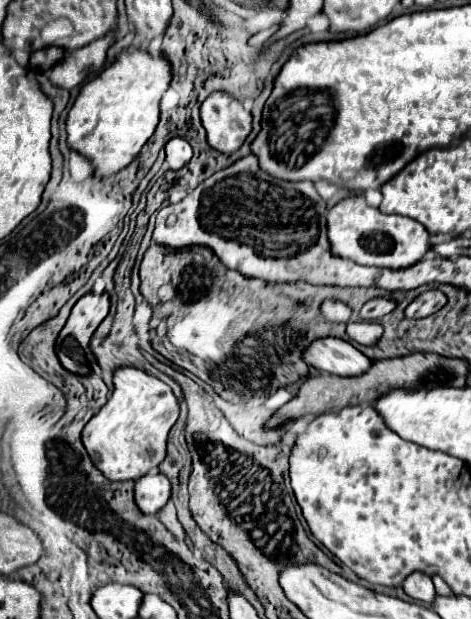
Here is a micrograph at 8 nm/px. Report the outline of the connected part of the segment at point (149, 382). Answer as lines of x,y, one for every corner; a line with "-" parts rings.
118,368
114,372
112,398
84,426
82,442
108,480
136,480
164,460
166,438
178,416
180,404
168,384
140,368

